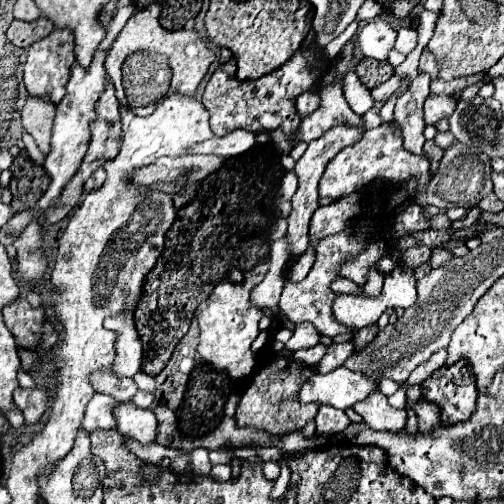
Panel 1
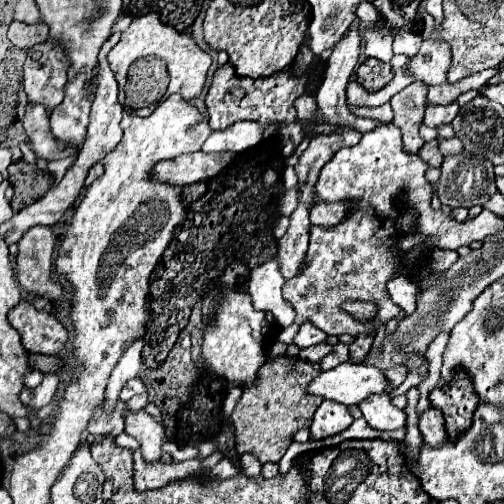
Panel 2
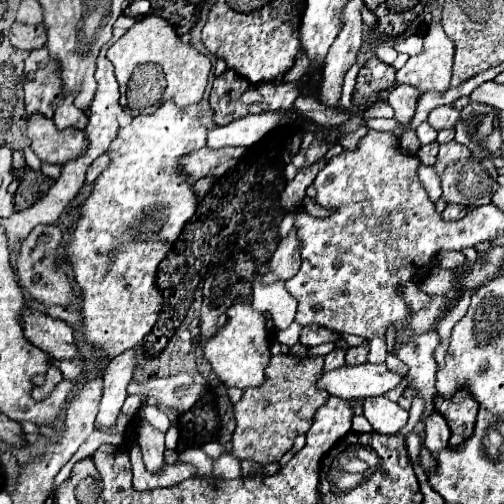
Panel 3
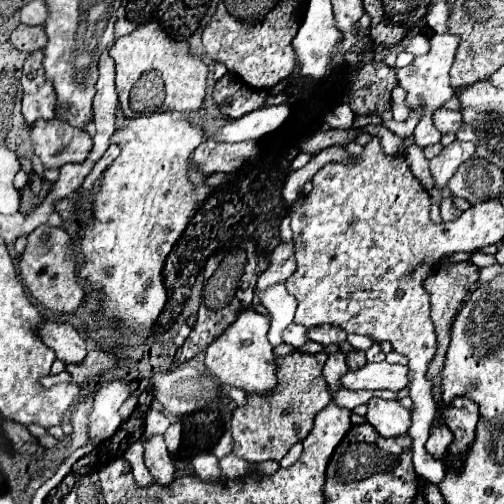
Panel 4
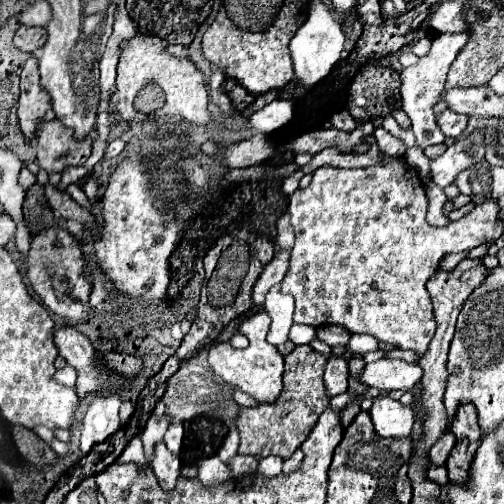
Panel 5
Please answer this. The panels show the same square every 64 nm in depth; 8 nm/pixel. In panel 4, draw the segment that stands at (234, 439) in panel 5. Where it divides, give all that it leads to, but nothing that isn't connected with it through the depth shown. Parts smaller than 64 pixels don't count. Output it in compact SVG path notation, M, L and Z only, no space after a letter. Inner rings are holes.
M226 432L226 434L220 438L220 442L216 444L216 448L212 448L212 454L214 454L216 458L224 458L226 454L232 452L232 448L234 448L234 440L232 440L230 432Z

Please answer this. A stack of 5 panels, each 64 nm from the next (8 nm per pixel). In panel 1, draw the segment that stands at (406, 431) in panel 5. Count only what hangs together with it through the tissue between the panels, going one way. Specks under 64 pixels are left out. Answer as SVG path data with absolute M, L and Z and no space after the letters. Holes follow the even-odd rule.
M378 390L370 392L366 400L354 404L352 408L362 416L362 420L370 428L376 428L376 430L394 430L394 432L402 430L408 418L406 410L392 408L388 404L388 398Z

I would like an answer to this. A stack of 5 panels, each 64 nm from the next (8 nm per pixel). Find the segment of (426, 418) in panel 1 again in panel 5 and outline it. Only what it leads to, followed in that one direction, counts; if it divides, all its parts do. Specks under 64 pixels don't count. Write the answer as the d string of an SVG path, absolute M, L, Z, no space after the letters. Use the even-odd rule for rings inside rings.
M444 432L436 442L434 442L434 446L428 450L428 456L430 456L430 460L432 460L432 464L446 464L446 458L448 458L448 454L450 454L450 450L452 450L452 446L454 446L454 436L452 436L452 432Z

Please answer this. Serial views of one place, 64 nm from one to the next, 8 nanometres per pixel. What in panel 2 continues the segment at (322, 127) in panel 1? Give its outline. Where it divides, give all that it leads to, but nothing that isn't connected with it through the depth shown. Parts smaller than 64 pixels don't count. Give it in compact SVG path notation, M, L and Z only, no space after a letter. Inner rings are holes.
M356 18L350 26L350 30L346 32L346 36L336 44L330 60L328 60L328 68L326 68L326 74L324 74L324 82L316 94L316 100L318 100L318 110L316 110L316 118L314 118L314 124L330 124L330 126L348 126L348 128L354 128L358 132L368 132L368 130L374 130L380 122L376 120L370 120L370 118L358 118L350 112L348 108L348 102L346 102L346 84L348 84L348 78L352 76L354 72L354 66L358 62L358 52L360 52L360 34L358 34L358 24L360 20Z

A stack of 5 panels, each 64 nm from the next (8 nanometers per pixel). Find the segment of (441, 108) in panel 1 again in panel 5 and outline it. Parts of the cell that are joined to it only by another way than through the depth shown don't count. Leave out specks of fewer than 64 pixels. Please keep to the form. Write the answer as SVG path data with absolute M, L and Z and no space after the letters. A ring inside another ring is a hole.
M444 110L442 114L436 116L436 122L440 126L440 130L444 132L444 136L452 136L452 138L458 138L464 128L466 128L466 122L468 118L464 114L456 114L452 110Z

